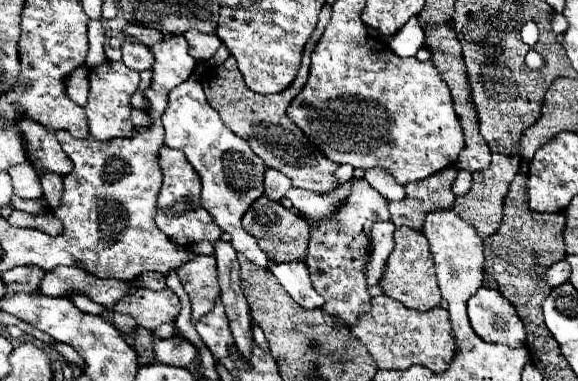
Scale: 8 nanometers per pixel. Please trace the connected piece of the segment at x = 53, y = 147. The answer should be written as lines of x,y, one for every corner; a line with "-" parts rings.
21,114
17,116
17,124
25,134
29,160
37,170
51,170
63,176
73,170
71,160
61,150
61,144
53,132
49,132
43,124
37,124
35,120
29,120
29,116

